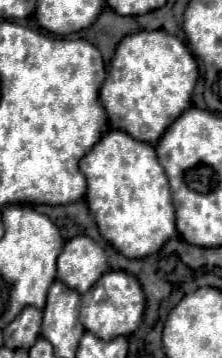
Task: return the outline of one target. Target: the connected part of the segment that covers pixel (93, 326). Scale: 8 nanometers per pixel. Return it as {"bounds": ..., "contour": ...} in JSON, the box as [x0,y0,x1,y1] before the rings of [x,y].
{"bounds":[79,270,145,340],"contour":[[[109,270],[101,276],[101,284],[105,288],[107,298],[103,302],[83,302],[81,310],[79,310],[79,322],[85,326],[87,332],[91,332],[103,340],[133,334],[139,328],[143,310],[145,310],[145,292],[143,292],[139,280],[129,272]]]}

